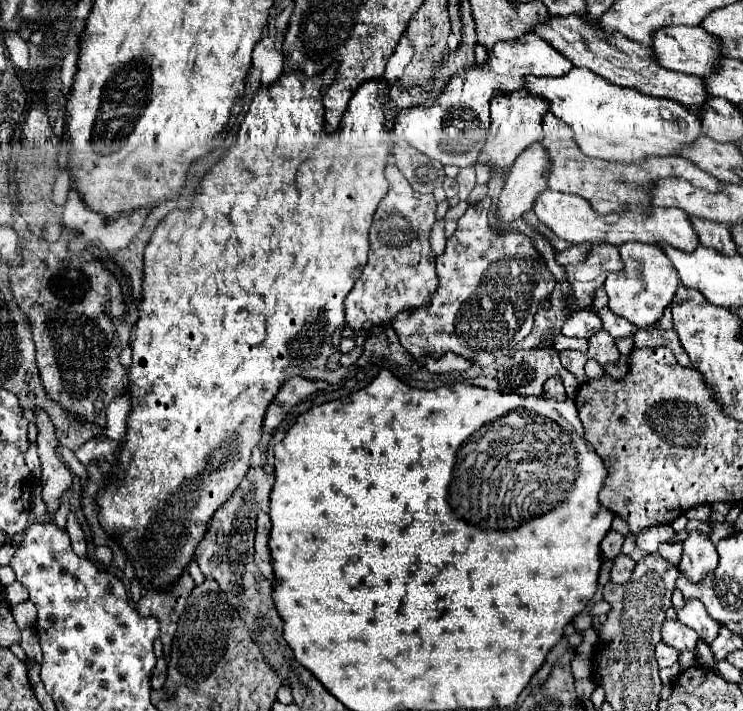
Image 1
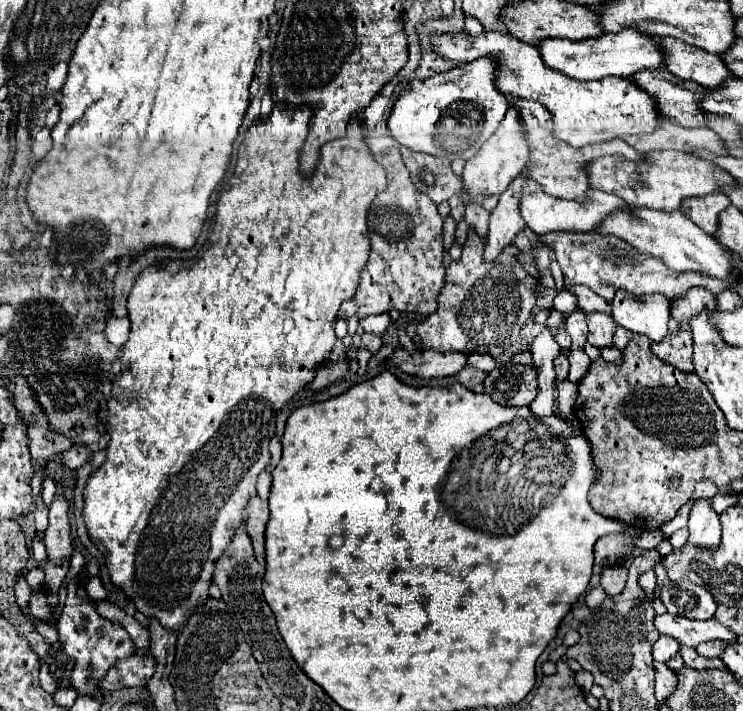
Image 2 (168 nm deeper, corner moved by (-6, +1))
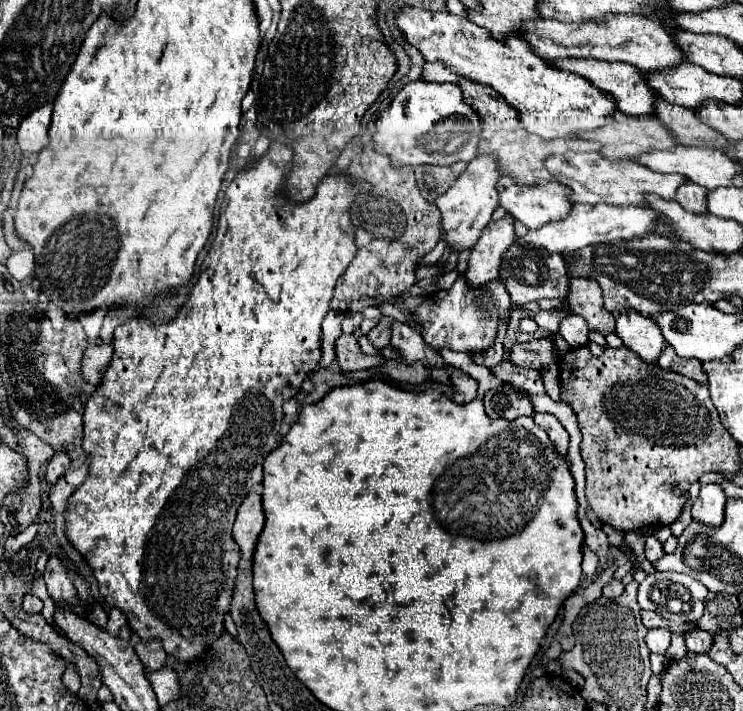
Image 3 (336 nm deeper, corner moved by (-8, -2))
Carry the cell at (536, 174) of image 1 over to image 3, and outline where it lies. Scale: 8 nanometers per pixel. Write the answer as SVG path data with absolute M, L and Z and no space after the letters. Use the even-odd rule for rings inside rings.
M507 215L499 221L489 223L481 231L477 245L471 251L467 271L463 273L469 287L483 287L489 281L497 279L501 257L517 237L513 223L515 219Z

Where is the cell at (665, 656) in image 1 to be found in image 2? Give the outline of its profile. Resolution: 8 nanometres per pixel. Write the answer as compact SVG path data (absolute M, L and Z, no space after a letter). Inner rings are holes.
M661 636L657 644L653 644L653 658L657 662L669 662L673 656L679 654L679 644L671 636Z

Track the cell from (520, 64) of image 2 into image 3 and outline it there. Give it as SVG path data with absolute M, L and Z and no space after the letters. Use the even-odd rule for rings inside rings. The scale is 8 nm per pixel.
M403 5L395 21L403 37L417 47L427 61L443 59L443 63L455 67L459 75L493 87L507 105L519 113L523 127L543 139L575 137L579 131L593 131L607 123L607 115L615 113L615 103L609 95L595 91L595 87L579 79L579 75L555 71L545 59L531 53L531 47L519 37L511 35L497 41L491 39L489 31L483 31L483 27L475 27L475 23L451 15L449 11L433 13L411 5Z

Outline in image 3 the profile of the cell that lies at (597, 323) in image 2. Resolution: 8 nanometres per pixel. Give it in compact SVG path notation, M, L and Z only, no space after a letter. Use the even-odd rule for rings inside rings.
M569 277L569 293L567 293L565 301L569 303L569 307L575 315L581 315L589 323L589 329L595 329L603 335L615 331L615 317L603 307L601 287L595 279L591 279L591 277Z

